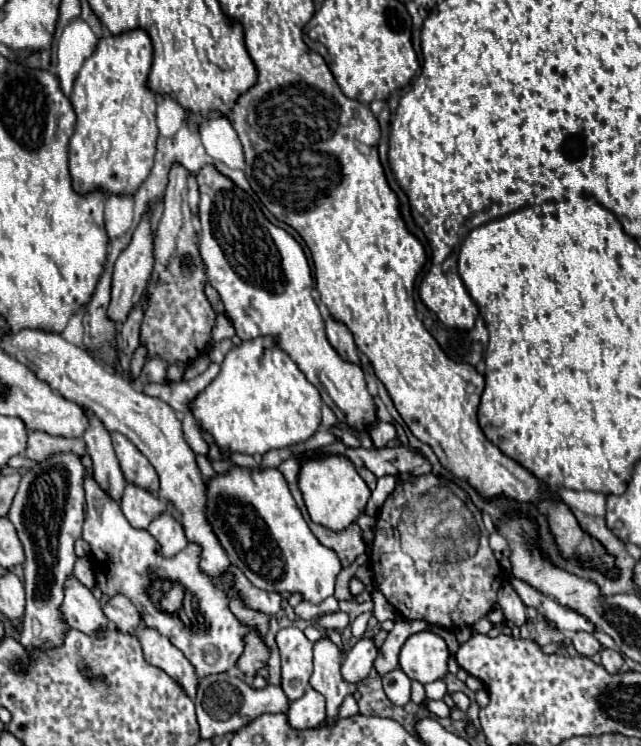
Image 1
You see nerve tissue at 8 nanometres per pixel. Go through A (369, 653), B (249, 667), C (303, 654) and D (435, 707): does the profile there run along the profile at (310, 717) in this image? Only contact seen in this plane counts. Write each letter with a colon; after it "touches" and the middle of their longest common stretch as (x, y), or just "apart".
A: apart
B: apart
C: touches (301, 696)
D: apart

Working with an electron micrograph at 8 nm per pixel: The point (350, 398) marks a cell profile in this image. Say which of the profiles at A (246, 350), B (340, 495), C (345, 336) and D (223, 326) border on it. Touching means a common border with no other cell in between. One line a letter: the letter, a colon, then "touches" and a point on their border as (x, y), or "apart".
A: touches (292, 360)
B: apart
C: touches (333, 346)
D: touches (230, 322)

